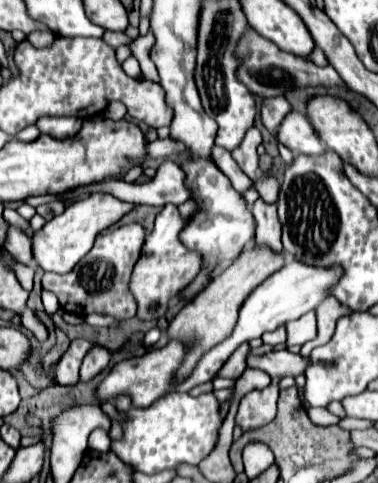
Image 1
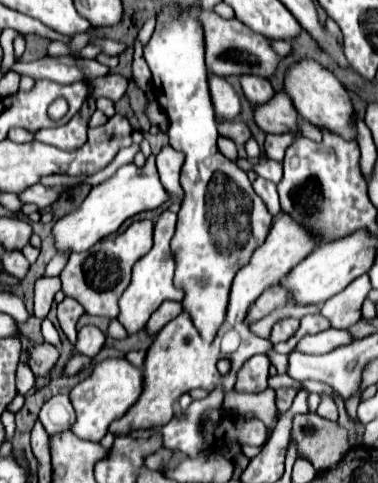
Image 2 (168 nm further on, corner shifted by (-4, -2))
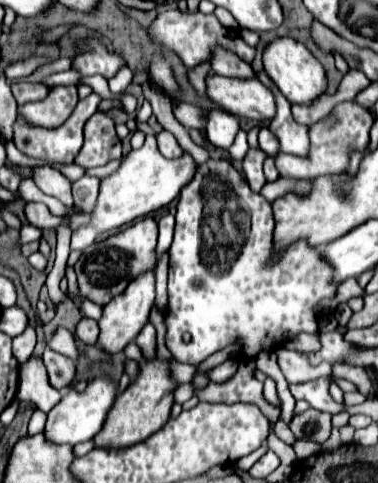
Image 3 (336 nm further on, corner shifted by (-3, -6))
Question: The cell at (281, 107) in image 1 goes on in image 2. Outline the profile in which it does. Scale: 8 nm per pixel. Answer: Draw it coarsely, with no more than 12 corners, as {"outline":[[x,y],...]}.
{"outline":[[240,75],[240,85],[252,105],[266,103],[274,89],[268,79]]}

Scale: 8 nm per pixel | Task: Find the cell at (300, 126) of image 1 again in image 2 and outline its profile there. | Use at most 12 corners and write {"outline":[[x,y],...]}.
{"outline":[[282,91],[254,107],[264,133],[296,131],[298,113]]}

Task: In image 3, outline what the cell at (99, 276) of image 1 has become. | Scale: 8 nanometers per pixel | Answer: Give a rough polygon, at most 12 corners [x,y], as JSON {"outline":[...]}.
{"outline":[[145,217],[85,249],[79,297],[105,307],[155,265]]}

